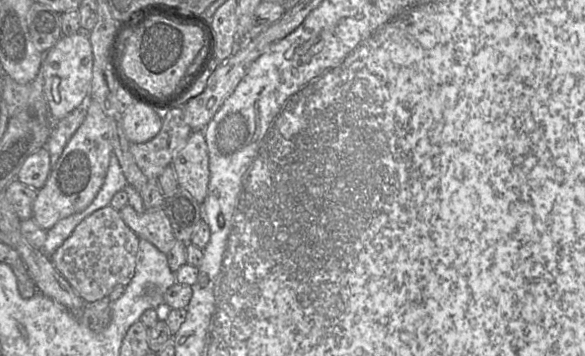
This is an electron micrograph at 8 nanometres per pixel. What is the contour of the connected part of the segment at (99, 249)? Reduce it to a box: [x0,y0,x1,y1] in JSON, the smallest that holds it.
[50,205,140,303]

